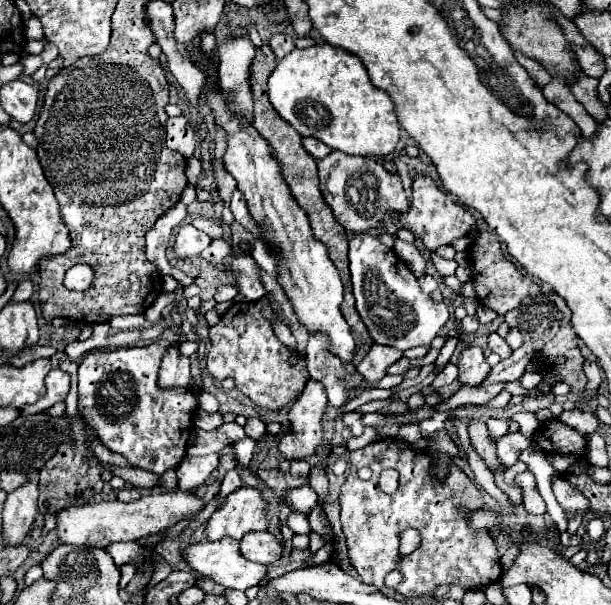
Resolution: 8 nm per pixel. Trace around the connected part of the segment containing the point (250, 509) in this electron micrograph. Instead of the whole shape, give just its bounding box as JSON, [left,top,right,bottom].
[206,488,268,540]

